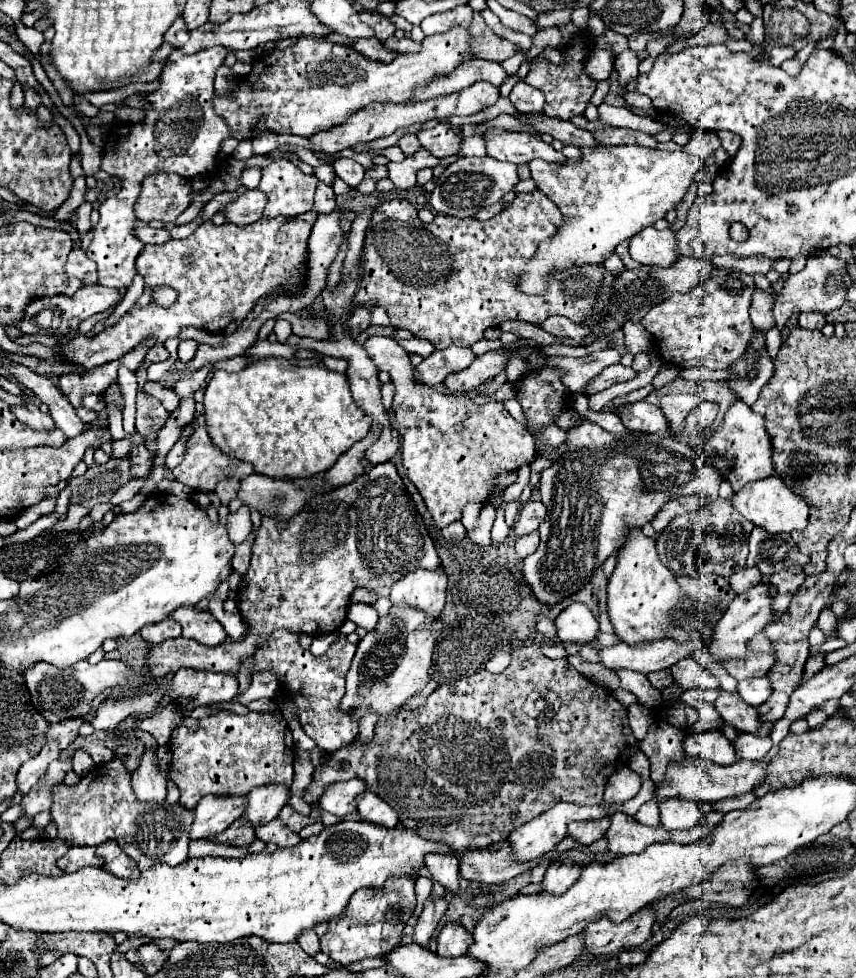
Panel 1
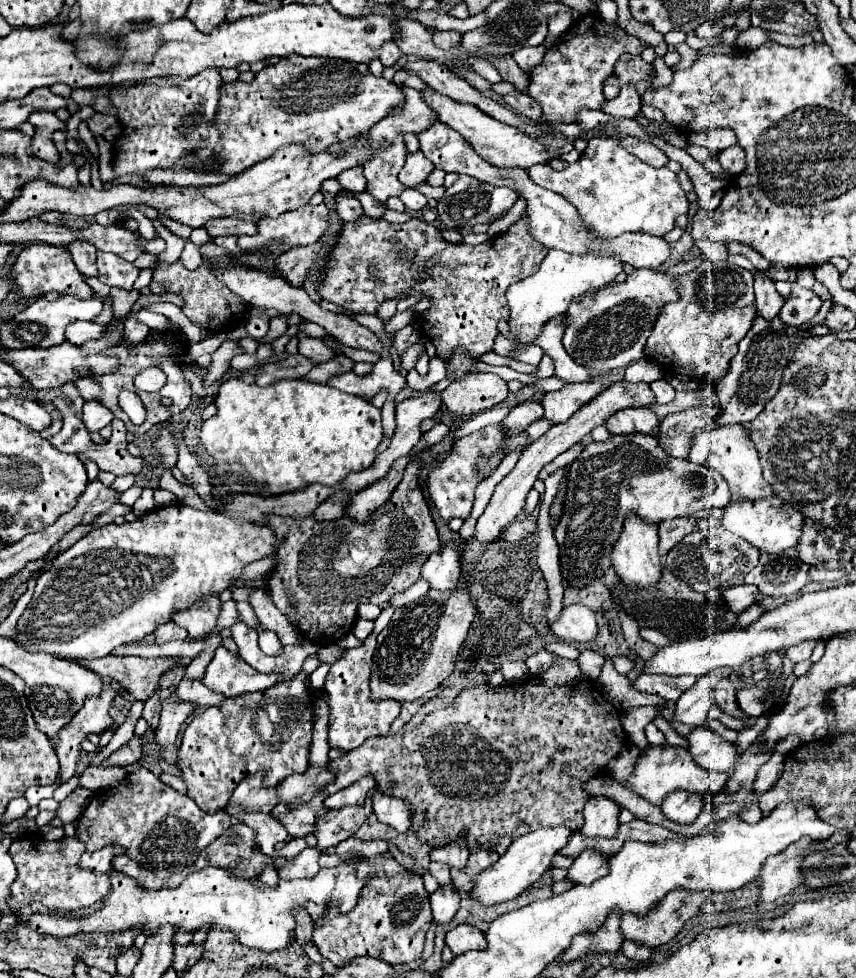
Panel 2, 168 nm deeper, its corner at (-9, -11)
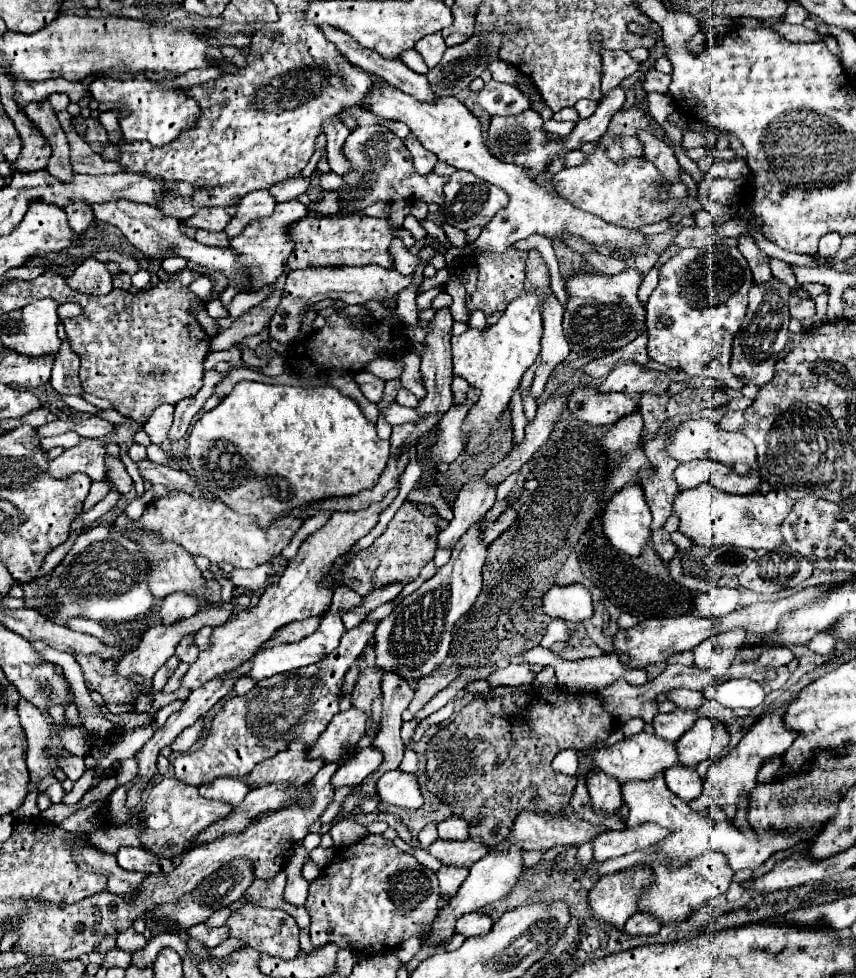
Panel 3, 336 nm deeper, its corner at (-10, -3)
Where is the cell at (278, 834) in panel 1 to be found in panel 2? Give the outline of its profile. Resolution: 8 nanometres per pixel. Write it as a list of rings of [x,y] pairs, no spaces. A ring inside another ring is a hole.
[[[251,812],[251,816],[243,816],[243,822],[247,826],[251,826],[255,832],[257,832],[257,842],[259,846],[269,852],[271,850],[271,856],[277,858],[277,850],[275,846],[279,842],[287,842],[289,840],[289,832],[285,830],[285,826],[275,820],[271,814],[263,814],[263,812]]]

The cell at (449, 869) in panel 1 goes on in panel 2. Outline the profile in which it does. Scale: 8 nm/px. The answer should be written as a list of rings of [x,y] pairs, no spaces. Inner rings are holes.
[[[457,840],[455,844],[431,850],[431,860],[433,862],[443,862],[449,868],[465,868],[467,858],[469,858],[469,850],[467,850],[463,840]]]

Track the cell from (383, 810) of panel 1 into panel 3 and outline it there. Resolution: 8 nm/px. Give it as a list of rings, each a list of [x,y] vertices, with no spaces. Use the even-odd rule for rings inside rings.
[[[392,770],[386,772],[378,784],[376,784],[378,796],[382,802],[392,804],[392,806],[402,806],[402,808],[420,808],[424,798],[420,794],[418,782],[414,774],[402,772],[402,770]]]

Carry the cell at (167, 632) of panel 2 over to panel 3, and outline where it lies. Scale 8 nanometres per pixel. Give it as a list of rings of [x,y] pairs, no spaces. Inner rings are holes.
[[[174,592],[162,600],[162,624],[172,624],[176,620],[188,618],[198,612],[198,596],[186,592]]]

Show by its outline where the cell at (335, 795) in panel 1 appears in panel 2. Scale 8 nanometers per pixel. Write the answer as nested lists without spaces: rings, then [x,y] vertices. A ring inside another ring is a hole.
[[[365,776],[363,780],[357,780],[351,788],[339,790],[337,794],[325,798],[325,806],[329,810],[339,810],[345,806],[363,806],[371,788],[375,788],[375,780],[371,780],[371,776]]]

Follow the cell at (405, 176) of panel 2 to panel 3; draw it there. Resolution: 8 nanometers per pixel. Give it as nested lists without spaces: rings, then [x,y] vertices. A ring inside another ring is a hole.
[[[408,134],[408,138],[404,140],[404,144],[406,144],[406,148],[410,150],[410,154],[412,154],[412,158],[414,158],[414,168],[416,168],[416,172],[418,172],[418,174],[428,174],[428,172],[432,172],[434,164],[438,162],[436,154],[428,152],[428,150],[416,140],[416,136],[412,136],[412,134]]]

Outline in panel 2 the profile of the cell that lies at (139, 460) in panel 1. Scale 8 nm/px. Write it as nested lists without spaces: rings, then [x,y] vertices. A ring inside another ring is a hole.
[[[133,484],[129,490],[125,490],[123,494],[121,494],[121,498],[119,498],[119,502],[121,504],[127,504],[127,506],[133,506],[135,504],[135,500],[141,496],[141,486],[139,484]]]

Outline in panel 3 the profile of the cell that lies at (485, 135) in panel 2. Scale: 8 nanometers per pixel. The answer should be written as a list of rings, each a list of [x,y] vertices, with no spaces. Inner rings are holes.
[[[322,24],[320,30],[332,44],[336,44],[336,48],[354,66],[360,66],[360,68],[380,76],[390,86],[414,96],[416,100],[422,100],[422,102],[438,100],[436,96],[432,96],[432,88],[428,88],[426,76],[420,76],[420,74],[412,72],[406,64],[402,64],[402,60],[398,60],[398,58],[396,60],[388,60],[388,58],[380,56],[378,52],[362,48],[360,44],[356,44],[356,40],[352,40],[352,36],[344,34],[338,28],[332,28],[328,24]]]

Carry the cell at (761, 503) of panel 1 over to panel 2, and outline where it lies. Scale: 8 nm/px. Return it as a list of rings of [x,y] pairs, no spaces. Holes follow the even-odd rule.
[[[769,496],[769,498],[761,498],[761,500],[729,502],[725,506],[725,518],[721,524],[727,530],[731,530],[733,534],[751,542],[759,552],[779,554],[787,548],[793,548],[799,542],[803,528],[805,528],[805,518],[795,508],[787,508],[777,496]]]

